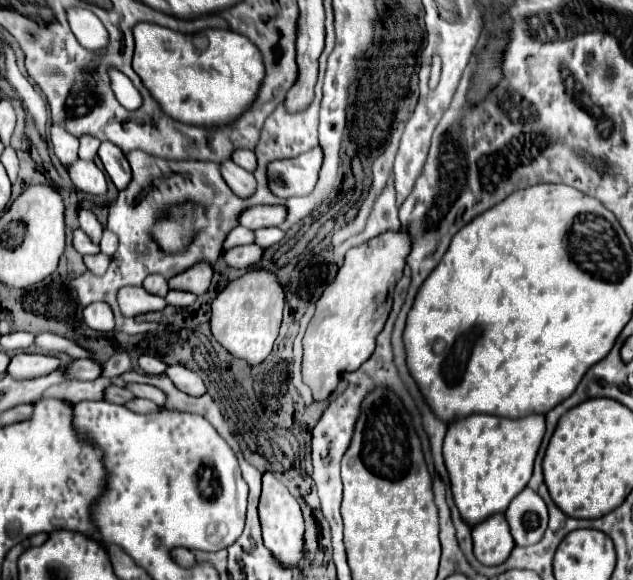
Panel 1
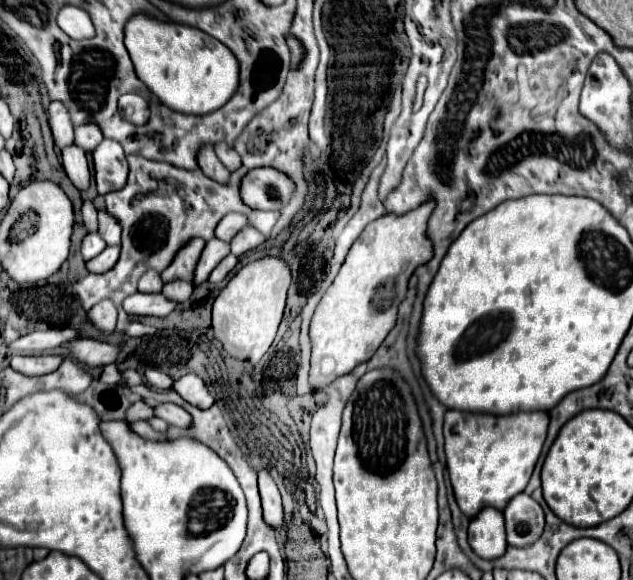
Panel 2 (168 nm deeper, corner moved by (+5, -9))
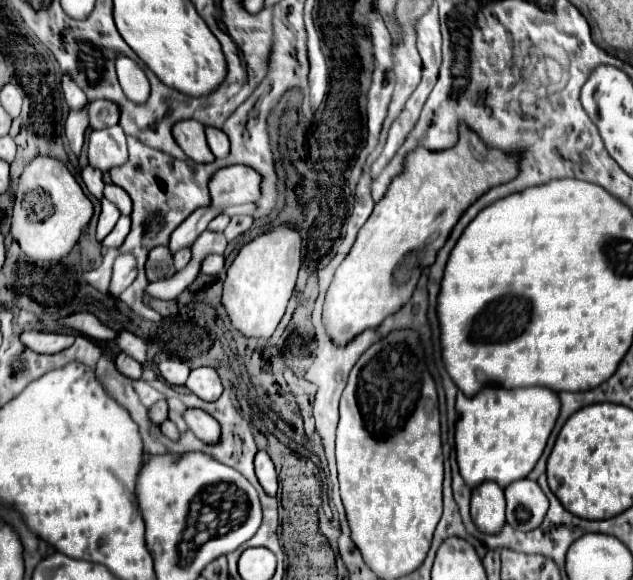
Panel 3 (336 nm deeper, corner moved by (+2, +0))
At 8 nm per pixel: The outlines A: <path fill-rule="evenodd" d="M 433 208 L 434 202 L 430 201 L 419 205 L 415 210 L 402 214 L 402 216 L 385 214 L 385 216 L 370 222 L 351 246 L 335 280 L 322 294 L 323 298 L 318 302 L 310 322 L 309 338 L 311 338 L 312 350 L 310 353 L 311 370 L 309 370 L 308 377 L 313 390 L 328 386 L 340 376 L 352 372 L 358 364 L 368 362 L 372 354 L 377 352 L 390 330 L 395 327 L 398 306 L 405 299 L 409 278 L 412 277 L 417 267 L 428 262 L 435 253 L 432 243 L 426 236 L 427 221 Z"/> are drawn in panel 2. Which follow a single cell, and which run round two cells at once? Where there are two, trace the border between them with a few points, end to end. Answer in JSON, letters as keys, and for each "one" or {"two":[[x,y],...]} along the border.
{"A":"one"}

